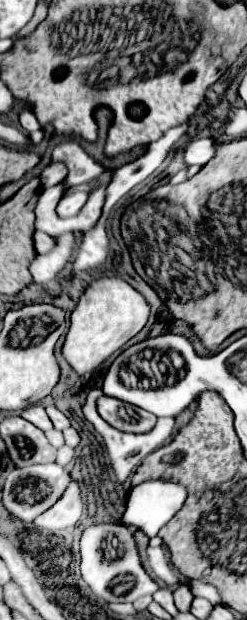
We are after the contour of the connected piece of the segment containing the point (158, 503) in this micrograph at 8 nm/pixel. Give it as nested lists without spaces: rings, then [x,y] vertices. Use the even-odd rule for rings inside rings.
[[[158,478],[130,488],[122,524],[136,526],[148,536],[156,536],[174,514],[182,510],[188,490],[172,480]]]

